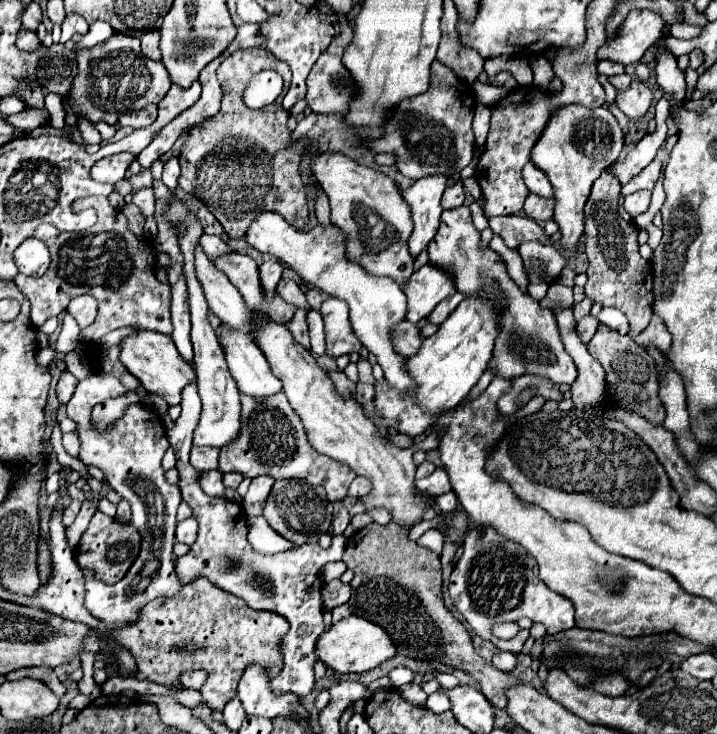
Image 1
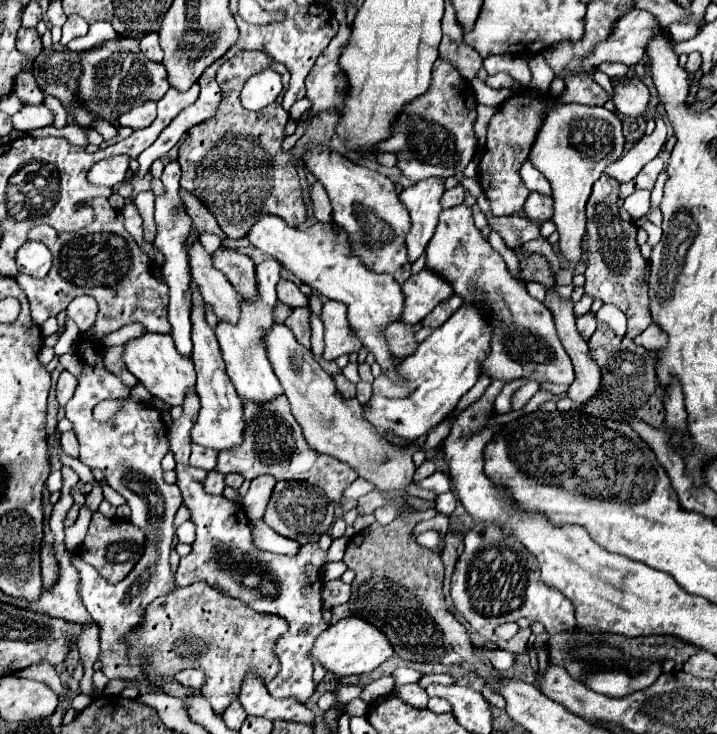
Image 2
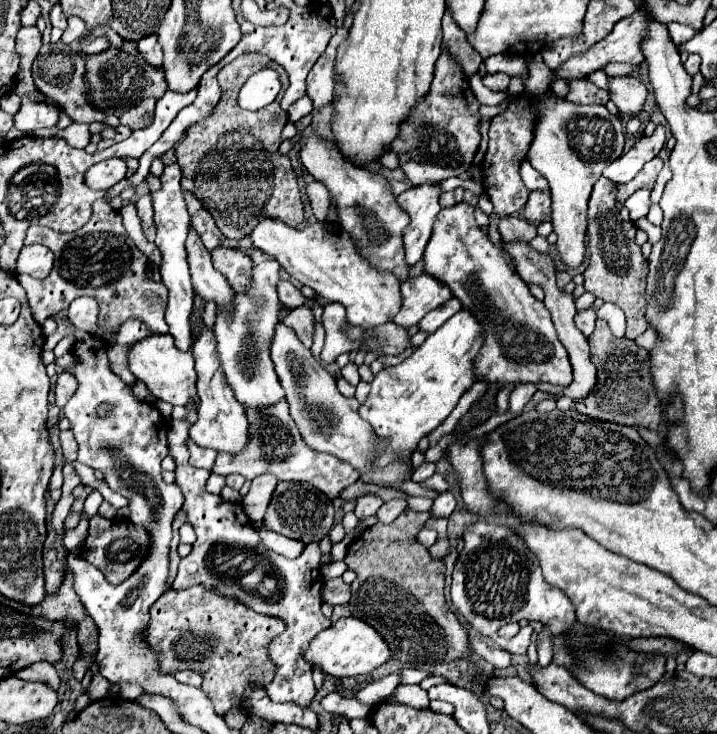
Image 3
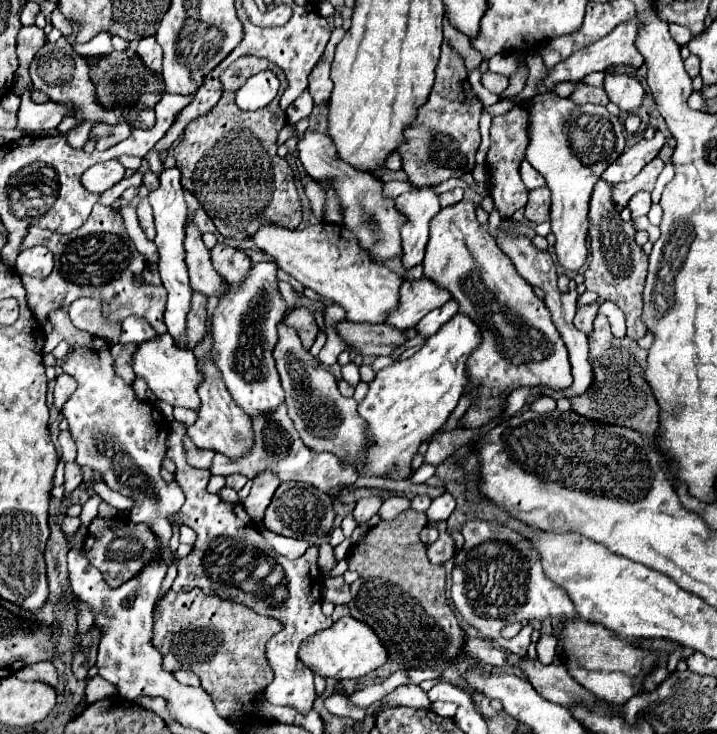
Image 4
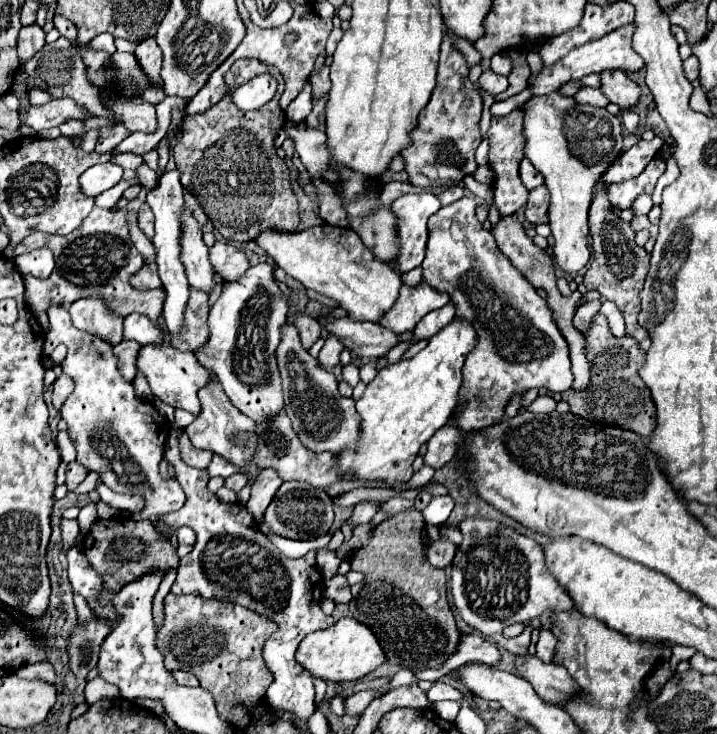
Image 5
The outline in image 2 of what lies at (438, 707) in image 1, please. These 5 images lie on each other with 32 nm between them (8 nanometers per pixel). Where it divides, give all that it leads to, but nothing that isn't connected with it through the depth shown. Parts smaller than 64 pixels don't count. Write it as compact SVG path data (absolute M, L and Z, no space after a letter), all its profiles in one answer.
M432 696L432 698L428 700L428 708L430 708L432 712L436 712L436 714L442 714L442 712L450 712L450 710L452 710L452 706L448 704L448 700L444 700L444 698L440 698L440 696Z

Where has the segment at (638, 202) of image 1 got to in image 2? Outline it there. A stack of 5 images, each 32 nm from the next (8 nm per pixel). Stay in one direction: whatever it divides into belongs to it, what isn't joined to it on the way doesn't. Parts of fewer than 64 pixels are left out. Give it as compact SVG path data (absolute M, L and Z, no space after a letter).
M638 190L624 200L624 210L632 216L632 220L648 214L650 210L650 190Z

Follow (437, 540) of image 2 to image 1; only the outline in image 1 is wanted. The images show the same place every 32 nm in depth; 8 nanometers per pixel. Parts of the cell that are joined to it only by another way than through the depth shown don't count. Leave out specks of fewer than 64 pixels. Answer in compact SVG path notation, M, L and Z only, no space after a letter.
M430 529L417 540L417 543L441 556L444 546L444 535L436 529Z

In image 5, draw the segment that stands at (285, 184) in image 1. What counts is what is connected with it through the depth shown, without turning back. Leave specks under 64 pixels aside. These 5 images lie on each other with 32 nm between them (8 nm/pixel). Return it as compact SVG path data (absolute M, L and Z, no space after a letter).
M236 60L230 66L230 70L224 74L224 82L228 84L228 90L236 90L240 84L248 82L256 74L265 72L278 80L276 96L268 104L264 104L260 110L254 110L254 112L242 112L232 102L232 92L228 92L216 106L208 108L208 112L188 118L182 126L182 138L178 138L176 146L172 148L176 168L180 170L182 186L192 196L196 196L196 200L204 208L206 216L212 220L216 232L222 234L222 238L226 238L226 240L238 240L238 242L254 240L266 228L294 232L300 222L298 200L296 200L296 194L290 184L290 170L288 170L286 162L282 158L278 158L276 146L274 146L276 132L284 124L284 110L278 106L278 100L285 90L282 74L270 64L260 64L260 60Z

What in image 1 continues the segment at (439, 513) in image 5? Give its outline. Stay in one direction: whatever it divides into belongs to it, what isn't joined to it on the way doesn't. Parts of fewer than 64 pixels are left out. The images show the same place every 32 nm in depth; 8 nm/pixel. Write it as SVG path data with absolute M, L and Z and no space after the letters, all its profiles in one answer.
M454 492L442 494L442 496L436 498L436 506L438 506L440 512L452 512L458 506L458 496Z

